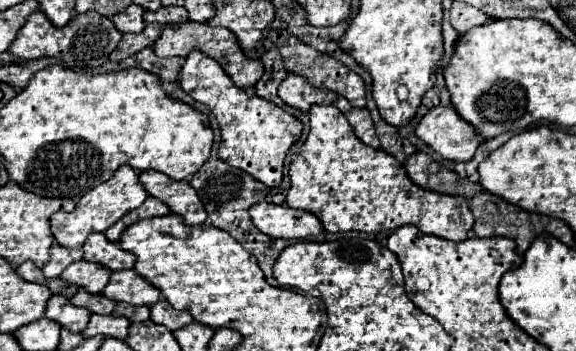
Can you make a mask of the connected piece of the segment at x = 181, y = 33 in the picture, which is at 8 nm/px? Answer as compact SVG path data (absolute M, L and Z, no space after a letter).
M184 22L182 26L164 26L160 40L154 44L154 52L160 58L188 56L192 50L200 50L202 54L216 60L224 68L224 72L232 78L232 82L242 90L254 88L258 78L262 76L262 62L246 58L246 54L242 54L242 50L238 50L238 40L226 28L218 28L218 26L210 26L210 24L198 24L198 22Z

